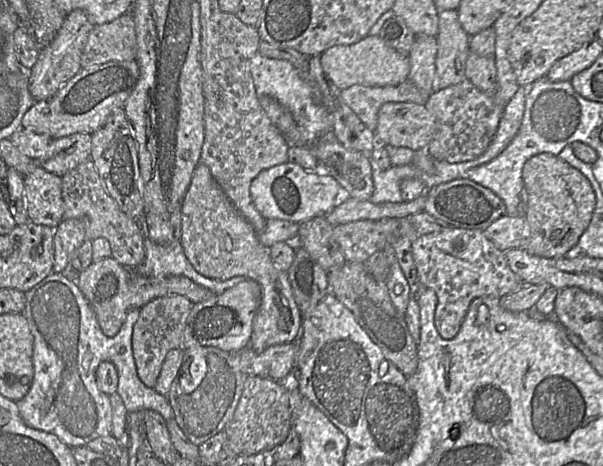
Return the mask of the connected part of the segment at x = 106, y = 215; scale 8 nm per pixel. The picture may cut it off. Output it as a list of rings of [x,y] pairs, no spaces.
[[[88,159],[62,177],[63,219],[80,219],[86,240],[106,239],[111,247],[111,257],[128,269],[139,266],[145,257],[144,226],[138,219],[123,213],[116,201],[107,193],[91,159]]]

